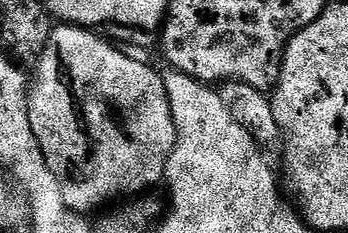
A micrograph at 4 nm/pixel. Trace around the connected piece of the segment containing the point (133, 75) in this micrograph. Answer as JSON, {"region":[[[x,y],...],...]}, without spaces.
{"region":[[[58,24],[54,28],[51,39],[43,51],[43,55],[37,60],[35,72],[31,77],[31,88],[29,89],[29,118],[31,119],[31,131],[35,131],[35,139],[43,151],[43,159],[47,159],[47,167],[51,167],[51,175],[59,183],[63,191],[63,203],[75,213],[89,215],[92,209],[100,210],[118,199],[132,199],[144,194],[152,185],[157,185],[160,181],[164,182],[167,177],[169,167],[169,156],[177,142],[177,128],[171,115],[171,103],[167,99],[167,87],[165,78],[160,72],[156,73],[152,69],[152,64],[144,61],[136,61],[129,57],[124,48],[116,49],[113,45],[108,45],[101,37],[96,37],[94,30],[89,27],[79,25]]]}

